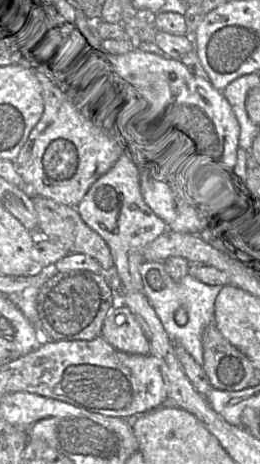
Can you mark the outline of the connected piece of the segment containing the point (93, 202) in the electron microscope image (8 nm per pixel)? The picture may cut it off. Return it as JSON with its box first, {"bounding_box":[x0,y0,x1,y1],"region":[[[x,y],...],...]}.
{"bounding_box":[76,151,167,292],"region":[[[124,151],[112,168],[88,190],[76,209],[83,221],[108,244],[115,262],[113,272],[127,291],[143,292],[139,267],[144,248],[167,230],[167,224],[145,203],[138,177],[135,151]]]}

